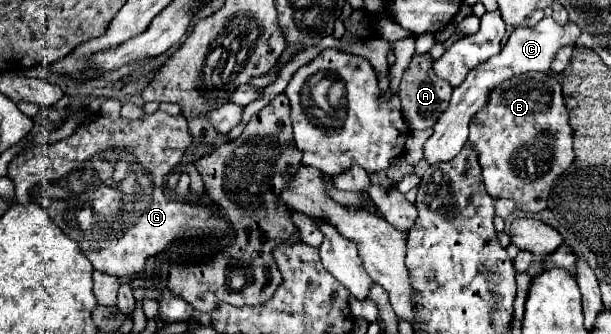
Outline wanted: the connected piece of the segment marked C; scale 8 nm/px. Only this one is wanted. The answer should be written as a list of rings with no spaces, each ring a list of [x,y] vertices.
[[[543,18],[535,28],[515,28],[513,34],[509,36],[505,48],[493,56],[493,60],[489,60],[487,64],[483,66],[477,66],[473,72],[469,72],[469,76],[465,78],[465,82],[453,90],[453,98],[447,106],[447,110],[439,116],[437,124],[435,124],[435,132],[433,136],[425,142],[425,154],[423,158],[429,162],[429,164],[437,164],[437,162],[449,162],[451,158],[455,158],[465,142],[467,142],[467,136],[469,136],[469,120],[471,116],[485,106],[491,90],[501,84],[503,80],[507,78],[515,78],[515,76],[521,76],[525,72],[547,72],[551,68],[551,62],[553,62],[553,56],[557,54],[559,48],[567,46],[567,44],[573,44],[579,36],[579,26],[569,22],[567,26],[557,26],[557,22],[553,18]]]

